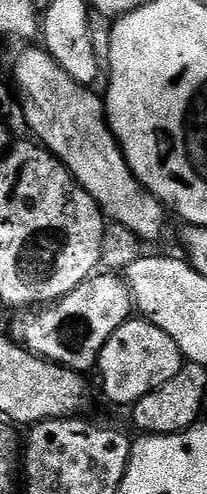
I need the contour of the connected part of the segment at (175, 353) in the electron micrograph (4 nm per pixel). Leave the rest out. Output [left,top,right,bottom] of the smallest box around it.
[97,316,185,408]

